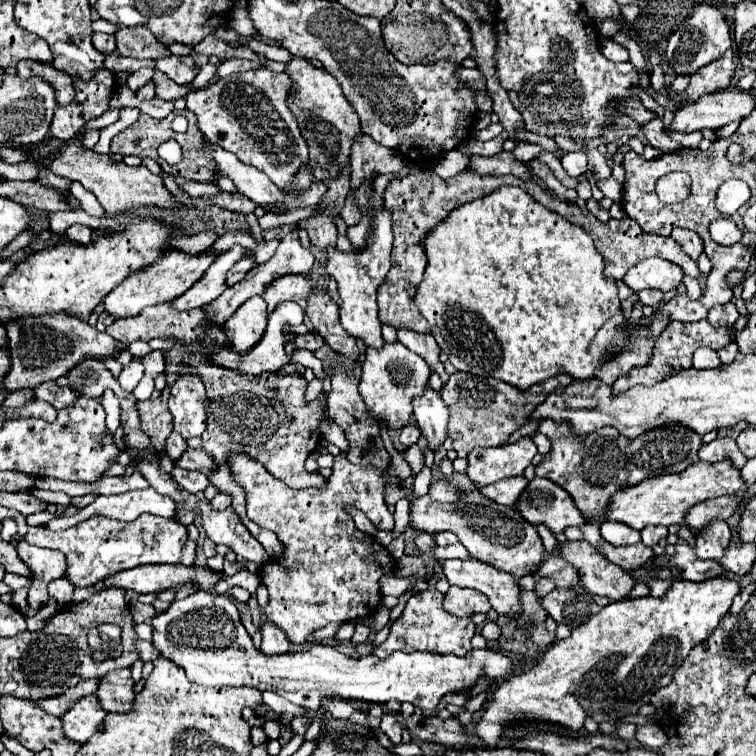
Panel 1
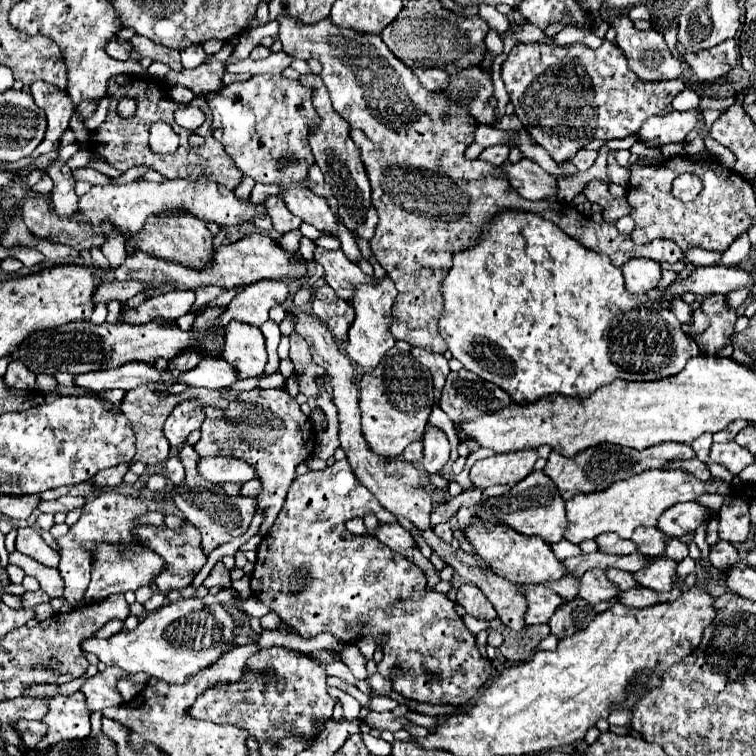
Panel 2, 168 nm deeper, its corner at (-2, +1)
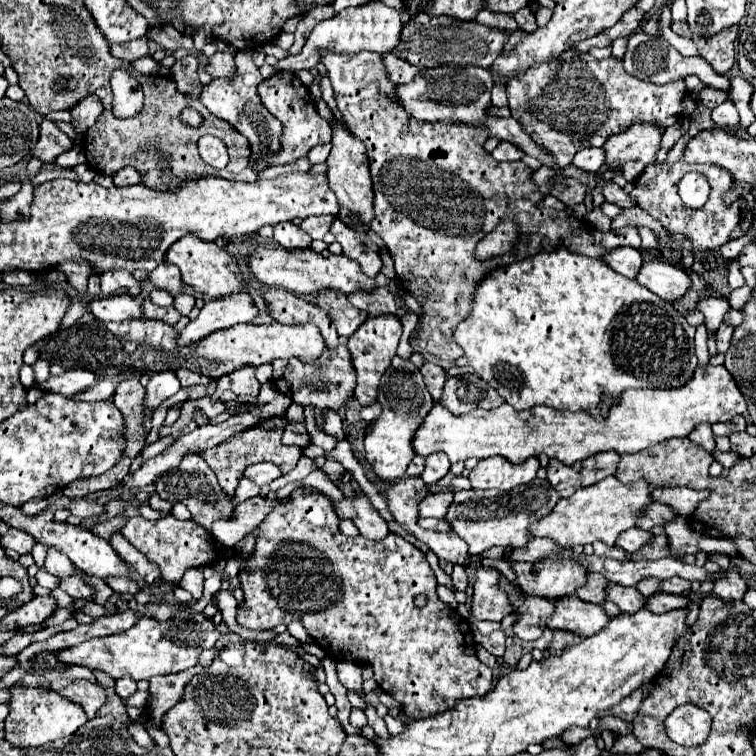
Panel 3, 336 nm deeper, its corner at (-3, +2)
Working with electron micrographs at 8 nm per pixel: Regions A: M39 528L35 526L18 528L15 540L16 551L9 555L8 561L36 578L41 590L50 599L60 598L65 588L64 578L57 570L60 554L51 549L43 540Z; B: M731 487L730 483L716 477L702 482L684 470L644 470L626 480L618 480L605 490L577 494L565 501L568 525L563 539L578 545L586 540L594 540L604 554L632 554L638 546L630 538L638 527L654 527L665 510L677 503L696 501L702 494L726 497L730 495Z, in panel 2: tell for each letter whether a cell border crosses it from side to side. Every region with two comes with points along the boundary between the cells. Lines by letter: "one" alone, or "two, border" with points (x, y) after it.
A: two, border (16, 551), (29, 555), (44, 565), (56, 568)
B: two, border (629, 539), (609, 531), (601, 533), (594, 540)

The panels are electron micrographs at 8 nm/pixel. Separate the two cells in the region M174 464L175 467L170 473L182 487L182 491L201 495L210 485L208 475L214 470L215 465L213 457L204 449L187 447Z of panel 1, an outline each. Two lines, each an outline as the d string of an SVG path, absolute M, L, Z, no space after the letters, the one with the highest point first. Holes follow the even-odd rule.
M187 447L181 458L174 464L179 468L199 471L205 476L208 476L215 467L213 457L204 449L192 449L191 447Z
M175 466L170 473L182 487L182 491L201 495L202 491L210 485L208 476L196 470L187 470Z

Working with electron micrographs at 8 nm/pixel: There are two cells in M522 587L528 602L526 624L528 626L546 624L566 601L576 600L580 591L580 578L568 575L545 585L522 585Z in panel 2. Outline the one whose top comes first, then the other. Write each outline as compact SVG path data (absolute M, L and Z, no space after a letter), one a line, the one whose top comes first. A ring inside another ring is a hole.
M573 575L564 576L557 581L545 583L545 587L549 587L565 601L576 600L580 591L580 578L575 578Z
M522 585L522 587L528 602L525 614L528 626L548 623L555 611L565 605L565 599L545 585Z

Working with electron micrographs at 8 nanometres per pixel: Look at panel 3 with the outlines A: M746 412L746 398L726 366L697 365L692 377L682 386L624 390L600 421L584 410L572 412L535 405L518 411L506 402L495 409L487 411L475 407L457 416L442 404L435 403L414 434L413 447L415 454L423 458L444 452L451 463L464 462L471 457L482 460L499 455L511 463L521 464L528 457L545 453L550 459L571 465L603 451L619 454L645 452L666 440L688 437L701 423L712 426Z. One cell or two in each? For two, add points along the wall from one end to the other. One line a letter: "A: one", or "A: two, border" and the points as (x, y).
A: one

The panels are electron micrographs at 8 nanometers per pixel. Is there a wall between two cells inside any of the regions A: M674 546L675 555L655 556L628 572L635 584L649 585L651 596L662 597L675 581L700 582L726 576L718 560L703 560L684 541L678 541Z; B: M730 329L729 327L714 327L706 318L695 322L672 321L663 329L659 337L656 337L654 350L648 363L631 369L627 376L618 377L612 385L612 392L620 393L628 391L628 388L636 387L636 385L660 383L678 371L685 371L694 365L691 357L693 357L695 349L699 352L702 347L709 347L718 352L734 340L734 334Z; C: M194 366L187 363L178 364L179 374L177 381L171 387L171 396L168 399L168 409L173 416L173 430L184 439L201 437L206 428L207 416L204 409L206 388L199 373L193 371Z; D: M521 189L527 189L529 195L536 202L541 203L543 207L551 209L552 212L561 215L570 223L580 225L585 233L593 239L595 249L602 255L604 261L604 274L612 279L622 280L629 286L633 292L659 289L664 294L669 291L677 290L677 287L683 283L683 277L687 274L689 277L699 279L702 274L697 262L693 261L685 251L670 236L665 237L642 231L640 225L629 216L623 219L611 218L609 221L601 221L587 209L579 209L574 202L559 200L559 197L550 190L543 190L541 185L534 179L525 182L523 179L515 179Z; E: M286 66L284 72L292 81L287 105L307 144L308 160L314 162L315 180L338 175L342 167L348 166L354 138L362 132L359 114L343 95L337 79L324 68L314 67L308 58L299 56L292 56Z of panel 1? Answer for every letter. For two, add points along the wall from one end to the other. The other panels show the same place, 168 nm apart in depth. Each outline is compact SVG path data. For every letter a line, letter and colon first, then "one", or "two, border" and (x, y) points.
A: one
B: one
C: one
D: two, border (685, 274), (674, 262), (659, 256), (650, 256), (635, 263), (622, 276), (622, 280)
E: one

